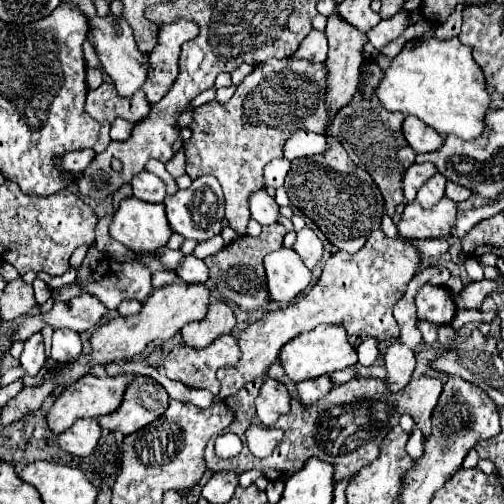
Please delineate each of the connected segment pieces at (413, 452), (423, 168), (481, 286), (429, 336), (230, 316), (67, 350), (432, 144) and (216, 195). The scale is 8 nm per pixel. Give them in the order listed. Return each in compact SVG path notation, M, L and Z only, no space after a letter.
M413 426L409 440L407 440L407 454L417 458L417 454L421 454L421 448L423 448L423 434L419 432L417 426Z
M411 164L411 168L407 168L401 184L403 184L403 196L405 202L413 202L417 190L425 184L427 178L431 178L435 174L435 166L431 164Z
M489 280L469 282L469 284L465 284L465 286L461 288L459 294L453 294L453 298L455 298L455 302L457 302L455 306L457 306L459 310L463 310L463 308L467 308L467 310L471 310L471 308L481 308L485 296L491 294L493 290L497 290L499 286L501 286L501 282L489 282Z
M419 320L419 324L417 324L419 332L423 334L423 342L427 342L427 344L433 344L433 342L435 342L439 327L439 324L429 324L429 322L425 322L425 320Z
M217 302L217 304L211 304L209 306L207 316L203 320L183 326L181 336L183 336L183 342L187 346L205 348L217 336L231 332L233 326L235 326L235 314L233 314L231 306L227 306L223 302Z
M61 328L53 332L53 346L51 346L51 358L57 364L69 364L75 362L81 354L81 338L77 332L71 332L69 328Z
M415 116L403 120L403 136L415 152L433 152L443 144L443 136Z
M201 176L193 180L193 184L187 190L179 190L175 194L165 196L163 200L167 210L167 220L173 232L181 234L183 238L205 242L217 234L221 234L221 222L223 222L223 192L219 182L213 176Z

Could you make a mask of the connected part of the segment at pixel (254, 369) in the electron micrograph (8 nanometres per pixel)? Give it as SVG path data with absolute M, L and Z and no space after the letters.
M381 230L371 232L365 246L357 254L335 252L325 264L311 290L305 290L287 308L267 312L261 320L249 324L239 336L237 344L241 348L241 360L217 372L221 382L219 396L227 398L239 392L247 382L263 376L267 368L277 360L279 350L295 336L313 330L319 324L339 324L347 332L351 346L359 346L365 338L375 338L377 342L389 342L399 336L399 326L393 318L393 306L399 302L407 290L409 280L415 276L421 262L421 254L407 242L399 238L389 238Z

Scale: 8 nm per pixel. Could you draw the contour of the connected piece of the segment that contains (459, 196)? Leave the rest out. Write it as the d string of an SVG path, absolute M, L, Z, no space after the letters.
M447 182L447 192L445 192L445 196L447 196L449 200L453 200L453 202L463 202L463 200L467 200L467 198L471 196L471 190L469 190L469 188L461 188L461 186L453 184L453 182Z

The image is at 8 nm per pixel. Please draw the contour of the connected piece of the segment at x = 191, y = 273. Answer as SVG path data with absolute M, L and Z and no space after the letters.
M193 254L183 256L175 272L177 272L179 280L183 280L183 282L207 282L209 280L209 274L207 274L209 270L207 270L205 262L195 258Z

